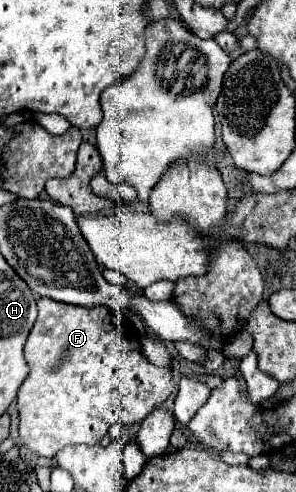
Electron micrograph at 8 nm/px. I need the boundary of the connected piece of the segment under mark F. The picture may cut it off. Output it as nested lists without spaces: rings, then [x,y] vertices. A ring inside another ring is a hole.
[[[41,297],[37,307],[39,315],[25,343],[25,359],[31,367],[31,373],[17,393],[17,409],[21,419],[19,441],[35,453],[43,457],[55,457],[55,453],[67,445],[97,445],[113,423],[141,423],[173,393],[173,369],[149,363],[141,351],[141,343],[135,345],[135,337],[132,337],[131,345],[130,339],[121,333],[126,322],[107,307],[83,309],[75,305],[63,305],[47,297]]]

